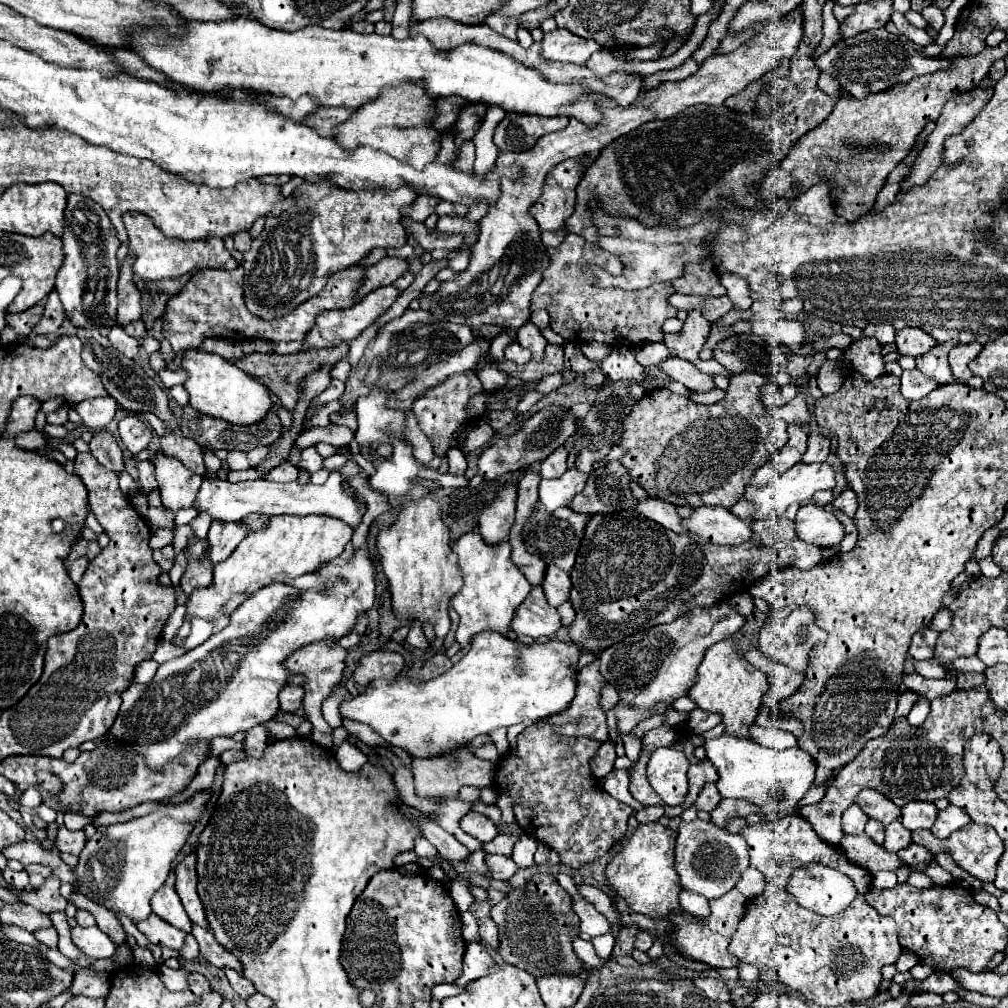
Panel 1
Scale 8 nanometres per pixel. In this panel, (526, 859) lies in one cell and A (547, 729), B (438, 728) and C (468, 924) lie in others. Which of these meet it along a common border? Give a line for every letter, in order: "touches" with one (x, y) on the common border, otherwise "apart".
A: touches (531, 835)
B: apart
C: apart

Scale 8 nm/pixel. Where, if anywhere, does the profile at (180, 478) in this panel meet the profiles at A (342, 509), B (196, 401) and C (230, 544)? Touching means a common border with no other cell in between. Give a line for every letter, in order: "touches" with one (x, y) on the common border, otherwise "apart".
A: touches (198, 491)
B: apart
C: apart

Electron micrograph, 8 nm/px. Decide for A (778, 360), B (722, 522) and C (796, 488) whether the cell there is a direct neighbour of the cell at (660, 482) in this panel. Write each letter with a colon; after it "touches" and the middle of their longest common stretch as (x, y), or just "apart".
A: touches (753, 372)
B: touches (713, 505)
C: touches (744, 489)

